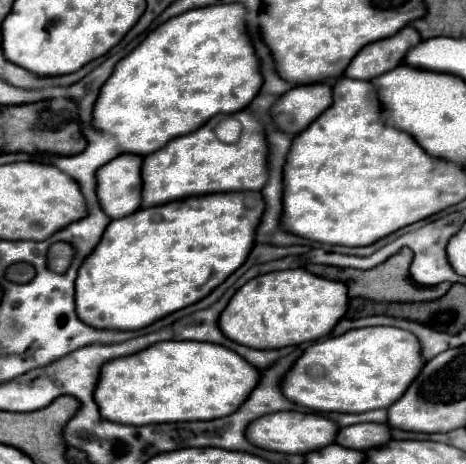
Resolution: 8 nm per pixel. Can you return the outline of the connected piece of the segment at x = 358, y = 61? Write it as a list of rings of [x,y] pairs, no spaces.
[[[412,26],[402,28],[398,34],[384,38],[380,42],[372,42],[364,46],[346,68],[346,76],[356,80],[374,80],[404,62],[404,56],[410,48],[420,44],[420,32]]]

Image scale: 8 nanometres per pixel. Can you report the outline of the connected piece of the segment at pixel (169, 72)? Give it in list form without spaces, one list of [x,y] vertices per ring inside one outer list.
[[[242,4],[194,8],[170,18],[158,30],[150,32],[138,48],[116,64],[94,106],[94,122],[102,132],[116,136],[122,152],[148,156],[150,152],[164,148],[172,138],[198,130],[206,120],[218,114],[240,112],[254,100],[262,84],[260,60],[246,28],[246,8]]]

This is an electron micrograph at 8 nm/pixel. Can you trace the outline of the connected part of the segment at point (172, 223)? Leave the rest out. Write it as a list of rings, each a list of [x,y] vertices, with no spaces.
[[[226,192],[214,196],[188,196],[186,200],[140,208],[130,216],[112,220],[96,252],[84,260],[76,278],[76,312],[80,320],[94,328],[138,330],[202,300],[246,262],[264,208],[266,202],[262,192]]]

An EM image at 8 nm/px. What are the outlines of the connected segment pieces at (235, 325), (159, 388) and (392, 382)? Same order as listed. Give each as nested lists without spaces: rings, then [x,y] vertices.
[[[304,268],[280,270],[246,282],[220,314],[218,326],[226,338],[248,348],[268,350],[296,346],[326,338],[344,316],[346,304],[348,290],[342,282],[314,276]]]
[[[158,342],[138,354],[114,358],[98,376],[94,400],[102,418],[120,424],[164,424],[228,416],[258,384],[258,370],[236,352],[210,342]]]
[[[390,326],[356,328],[308,346],[284,374],[280,390],[294,404],[314,412],[358,414],[394,404],[410,386],[410,380],[418,376],[422,364],[420,344],[412,332]]]

